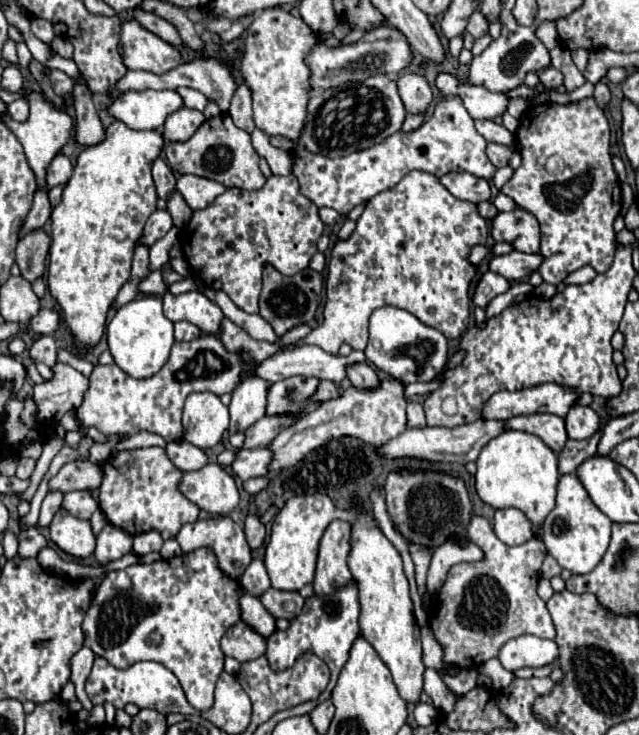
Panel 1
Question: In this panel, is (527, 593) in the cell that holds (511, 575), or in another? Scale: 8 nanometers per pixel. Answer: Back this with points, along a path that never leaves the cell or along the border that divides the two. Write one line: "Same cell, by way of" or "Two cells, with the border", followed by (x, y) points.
Same cell, by way of (511, 585), (526, 596)

